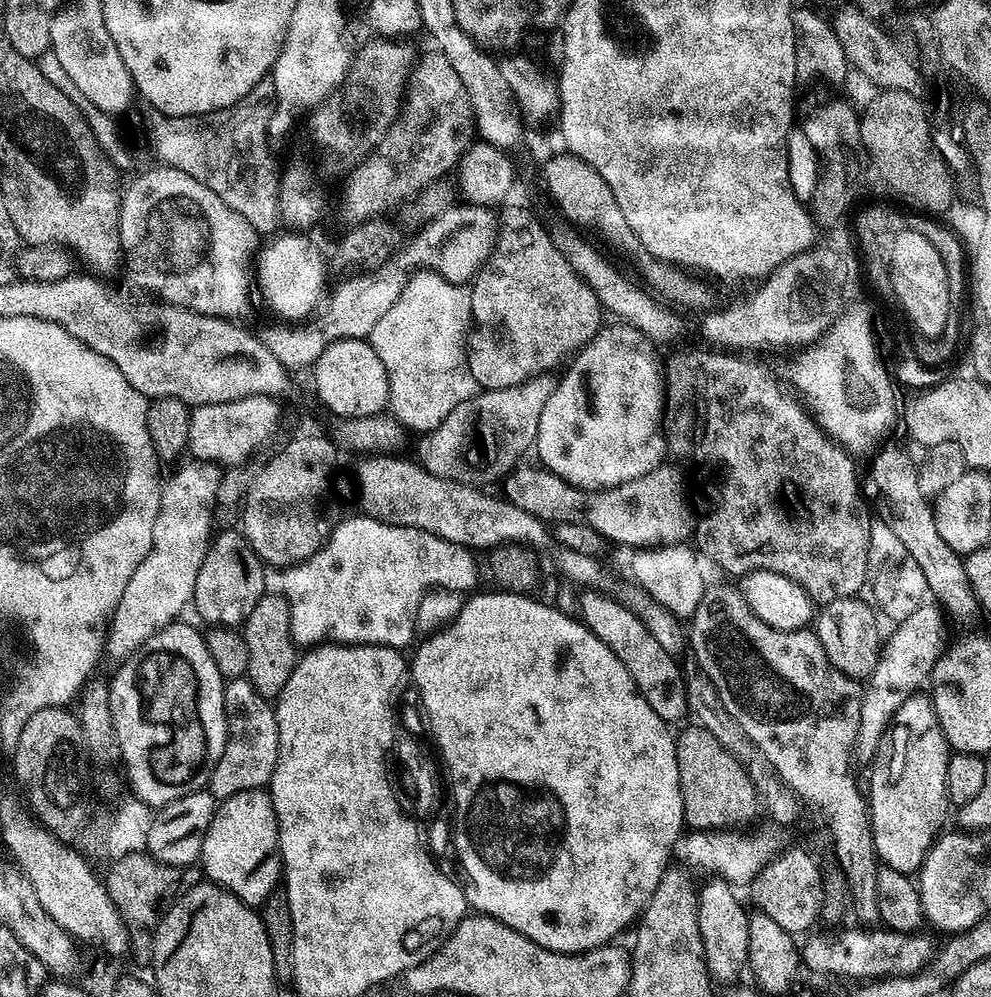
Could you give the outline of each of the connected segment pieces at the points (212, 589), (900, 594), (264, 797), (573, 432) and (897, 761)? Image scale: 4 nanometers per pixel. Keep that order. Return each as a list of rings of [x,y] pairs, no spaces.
[[[217,531],[208,546],[206,558],[198,570],[198,582],[194,586],[192,604],[205,620],[205,625],[222,628],[236,628],[254,610],[260,596],[265,595],[264,571],[266,565],[239,531]]]
[[[879,518],[873,519],[870,534],[870,553],[867,554],[866,575],[858,598],[870,605],[879,617],[899,622],[905,620],[925,601],[929,593],[926,578],[912,555],[906,553],[901,541]]]
[[[264,788],[242,790],[242,794],[234,794],[217,803],[216,813],[206,830],[206,838],[202,842],[198,864],[199,867],[204,867],[204,872],[208,875],[205,877],[211,883],[217,884],[219,888],[225,888],[227,892],[237,896],[243,904],[263,905],[264,901],[277,891],[282,880],[280,835],[271,795]]]
[[[612,323],[616,324],[601,327],[599,334],[563,369],[564,377],[556,380],[554,394],[550,394],[546,406],[542,406],[534,445],[534,452],[540,455],[539,463],[543,467],[570,482],[570,486],[591,492],[613,488],[622,482],[630,482],[630,478],[642,478],[642,474],[657,471],[661,467],[660,459],[666,456],[665,436],[659,431],[664,400],[661,389],[656,389],[653,345],[632,324]]]
[[[917,694],[902,702],[870,761],[872,781],[868,788],[866,784],[872,844],[876,847],[876,859],[883,867],[905,874],[919,873],[950,811],[946,794],[949,755],[948,739],[942,734],[932,709],[931,695]]]

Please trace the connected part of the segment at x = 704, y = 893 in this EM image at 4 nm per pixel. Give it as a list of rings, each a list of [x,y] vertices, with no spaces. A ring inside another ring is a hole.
[[[708,878],[703,885],[699,885],[696,893],[696,905],[698,906],[698,930],[702,934],[702,946],[704,947],[704,961],[708,963],[708,974],[713,981],[732,980],[748,964],[748,939],[750,930],[748,929],[749,909],[744,909],[740,905],[740,900],[736,897],[737,889],[727,880],[719,878]]]

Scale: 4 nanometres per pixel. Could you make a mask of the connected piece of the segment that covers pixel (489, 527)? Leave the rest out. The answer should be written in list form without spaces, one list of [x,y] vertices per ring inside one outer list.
[[[368,454],[356,468],[356,488],[360,491],[359,511],[366,516],[373,516],[383,524],[397,524],[403,528],[426,530],[438,538],[446,538],[446,542],[461,544],[463,548],[473,550],[491,550],[502,544],[522,544],[537,546],[548,540],[549,529],[538,518],[526,514],[526,510],[518,510],[518,506],[509,503],[499,495],[491,496],[491,491],[481,490],[471,484],[450,482],[446,478],[438,478],[430,474],[413,459],[402,460],[392,454]]]

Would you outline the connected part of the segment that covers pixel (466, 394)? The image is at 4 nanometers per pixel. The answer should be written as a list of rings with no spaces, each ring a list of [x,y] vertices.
[[[416,270],[404,284],[402,294],[394,306],[379,319],[367,337],[373,350],[382,358],[390,382],[390,412],[397,425],[409,428],[415,434],[434,430],[462,402],[471,400],[478,390],[468,370],[466,341],[472,323],[472,293],[465,285],[451,284],[436,272]]]

